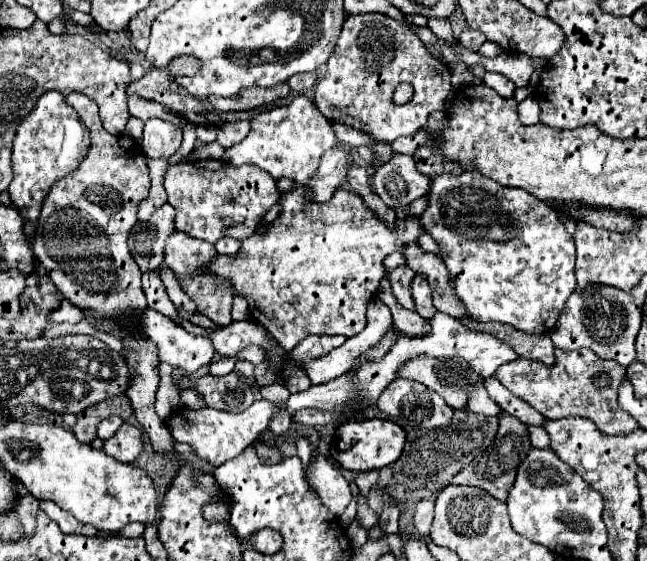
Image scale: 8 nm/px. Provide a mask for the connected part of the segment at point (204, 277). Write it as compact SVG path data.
M174 232L168 238L166 244L166 264L170 266L172 272L176 272L184 292L188 292L188 296L194 300L194 304L198 306L198 310L202 314L216 314L216 324L228 326L232 322L230 318L230 308L232 308L232 292L226 280L220 280L216 276L210 276L204 272L204 268L210 264L212 256L216 256L216 248L214 244L208 244L204 240L196 240L186 236L184 232Z

